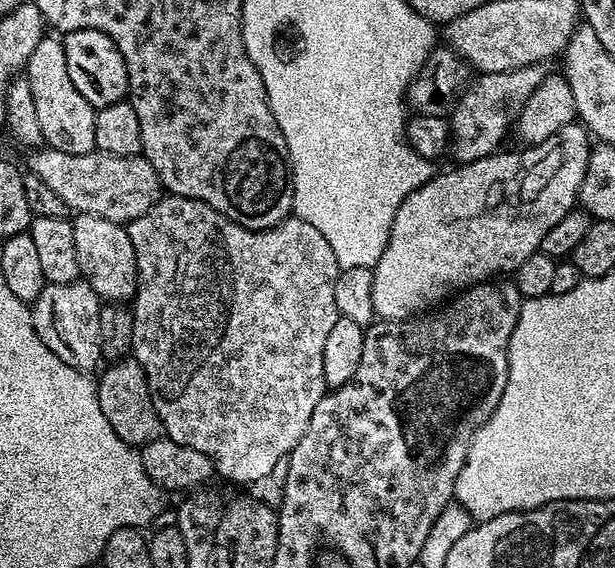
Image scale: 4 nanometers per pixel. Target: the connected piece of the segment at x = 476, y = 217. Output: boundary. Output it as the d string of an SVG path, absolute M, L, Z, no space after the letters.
M572 124L561 132L549 136L549 140L536 146L518 148L519 150L513 151L512 154L496 152L472 162L456 165L454 167L456 170L447 170L444 174L436 173L428 182L421 184L421 188L417 188L409 196L405 196L401 208L397 208L397 212L393 216L393 228L389 232L385 252L381 252L381 260L377 260L377 264L371 272L373 276L373 308L376 319L384 322L406 322L409 318L414 318L438 307L444 300L450 299L469 286L477 285L478 282L489 282L500 276L514 275L515 270L521 268L521 264L525 264L525 260L529 260L529 256L539 253L539 245L541 240L545 240L545 232L549 232L549 228L554 228L560 222L561 216L576 209L579 189L585 180L589 156L593 149L592 143L587 143L587 138L589 139L588 131L582 125Z

